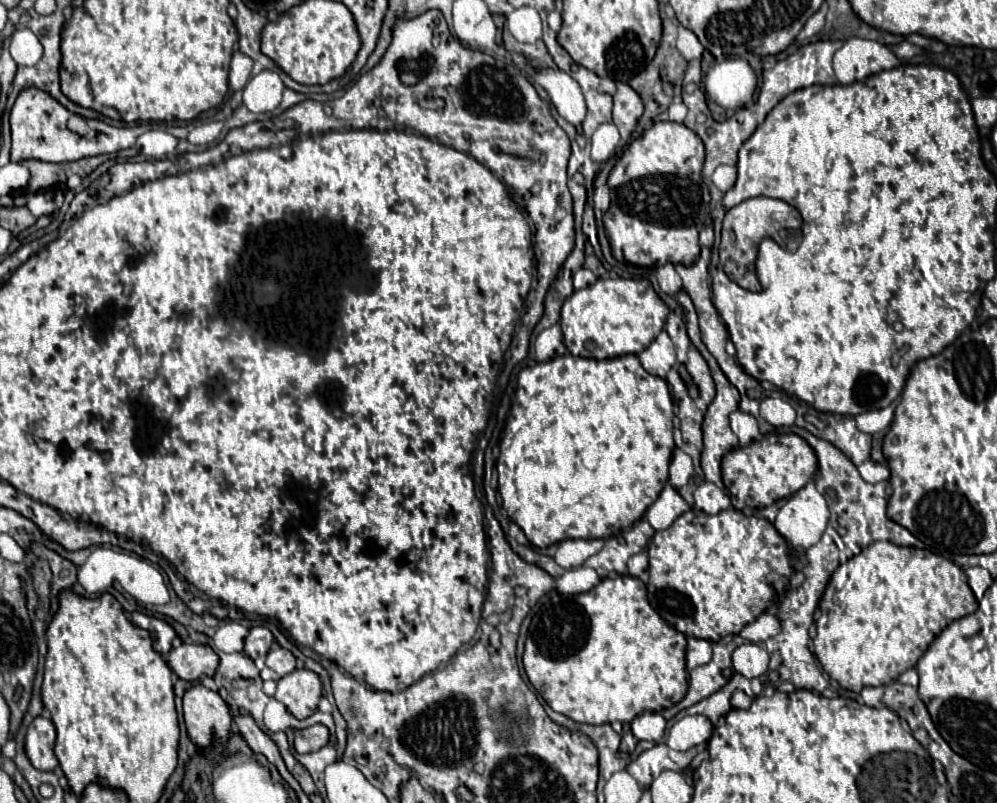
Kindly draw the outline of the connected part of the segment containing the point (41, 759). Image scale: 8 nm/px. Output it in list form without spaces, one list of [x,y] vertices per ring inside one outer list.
[[[37,716],[25,736],[25,752],[37,770],[57,768],[57,758],[53,754],[55,746],[55,726],[51,718]]]

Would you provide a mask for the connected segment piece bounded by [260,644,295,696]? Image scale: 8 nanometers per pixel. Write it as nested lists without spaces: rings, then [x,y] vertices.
[[[274,644],[274,647],[269,650],[266,659],[265,667],[260,671],[260,677],[263,681],[262,689],[268,696],[274,696],[277,682],[281,679],[281,676],[295,670],[295,656],[289,650]]]

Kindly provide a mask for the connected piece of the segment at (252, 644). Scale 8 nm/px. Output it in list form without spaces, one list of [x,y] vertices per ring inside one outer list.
[[[255,626],[249,630],[249,636],[245,638],[245,648],[243,652],[249,656],[249,658],[259,658],[259,656],[265,656],[267,650],[271,648],[273,644],[273,634],[263,628],[263,626]]]

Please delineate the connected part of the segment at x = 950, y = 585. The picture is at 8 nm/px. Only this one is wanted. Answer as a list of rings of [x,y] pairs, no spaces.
[[[877,540],[873,544],[869,544],[867,548],[863,548],[857,556],[849,558],[847,562],[839,564],[837,570],[831,574],[829,582],[827,582],[827,590],[823,594],[823,606],[821,606],[821,618],[815,622],[815,638],[813,638],[813,646],[815,646],[815,656],[821,660],[823,664],[823,670],[829,674],[831,680],[839,682],[845,690],[851,690],[851,692],[861,692],[865,686],[885,686],[893,680],[897,680],[897,676],[901,672],[905,672],[907,668],[913,668],[917,664],[917,660],[923,656],[923,652],[927,650],[927,646],[931,644],[931,640],[953,620],[957,618],[963,618],[967,614],[973,614],[975,610],[979,608],[977,600],[975,600],[975,594],[973,590],[969,588],[967,584],[967,576],[965,572],[955,566],[951,560],[943,558],[943,556],[937,556],[929,550],[919,550],[919,548],[909,548],[909,546],[895,546],[893,542],[887,542],[887,540]]]

